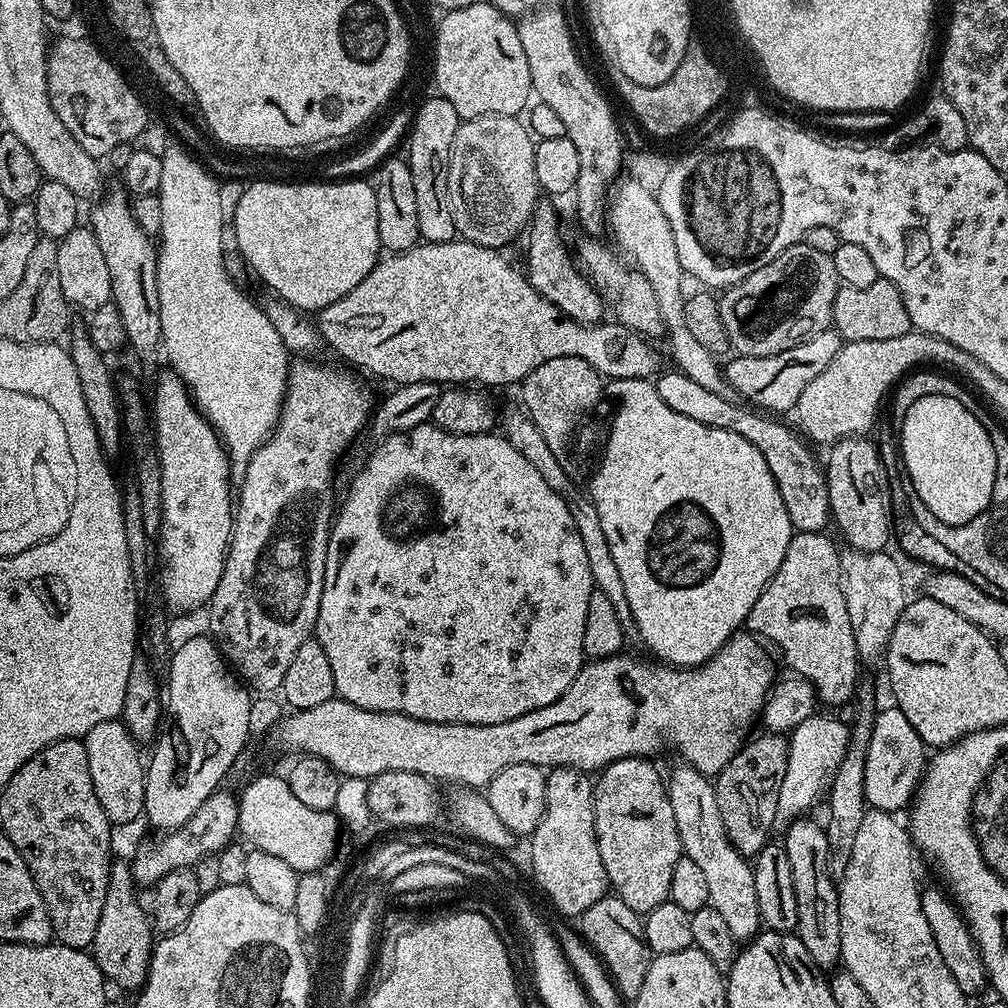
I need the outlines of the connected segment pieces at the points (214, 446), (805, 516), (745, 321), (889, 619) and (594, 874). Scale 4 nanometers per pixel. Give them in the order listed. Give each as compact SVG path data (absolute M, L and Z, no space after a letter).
M171 370L161 371L157 375L156 388L154 390L154 404L150 406L150 410L152 413L152 422L155 428L156 424L156 445L154 445L154 451L159 457L160 470L161 470L161 526L158 533L158 550L160 546L160 592L164 595L164 600L169 604L170 607L173 608L176 612L192 612L195 608L203 609L205 605L207 605L208 601L211 600L212 595L214 594L214 590L218 590L218 582L222 578L222 570L224 569L224 558L228 555L228 543L232 540L232 521L234 519L234 488L231 488L231 484L234 483L234 477L232 475L232 469L228 462L228 449L224 447L220 442L220 435L216 433L215 428L212 427L212 424L209 423L207 419L199 412L199 409L192 402L192 397L188 393L187 385L182 383L181 378L177 375L176 372Z
M680 371L663 372L655 377L654 383L658 398L662 398L662 402L666 402L670 410L678 410L678 414L686 414L686 418L702 422L702 426L714 426L718 430L742 434L742 438L746 438L746 442L750 442L750 446L754 446L754 450L758 450L758 454L766 458L766 466L770 466L770 474L774 474L778 494L782 494L786 514L790 514L790 522L796 532L824 532L829 527L828 481L825 469L821 461L819 464L812 457L804 446L805 441L795 431L792 433L786 425L776 421L779 419L771 418L743 403L736 404L718 398L713 391L698 386L693 379Z
M802 242L782 250L762 270L754 270L742 282L723 289L720 317L729 345L742 356L769 356L809 340L831 325L834 298L841 286L831 256L822 250L810 250Z
M847 546L840 551L839 566L847 614L854 630L857 656L865 663L883 657L889 636L906 603L902 570L889 554L887 551L862 552Z
M553 768L547 773L547 778L544 813L538 822L538 826L530 833L530 841L532 840L532 872L536 875L537 886L548 895L549 902L552 903L562 915L578 918L586 910L590 910L590 906L594 906L594 902L598 902L603 896L609 895L610 892L606 866L602 866L602 854L598 854L598 842L596 841L596 831L594 830L594 780L589 773L579 772L577 768Z

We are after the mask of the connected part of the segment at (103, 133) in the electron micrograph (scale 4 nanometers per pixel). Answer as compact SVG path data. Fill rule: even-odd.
M64 36L56 45L53 43L47 49L47 59L50 103L59 121L70 130L87 154L95 158L107 158L114 146L132 144L135 136L143 134L148 124L148 112L140 101L141 93L128 83L128 78L119 67L116 69L98 49L90 48L88 41L79 40L76 36Z

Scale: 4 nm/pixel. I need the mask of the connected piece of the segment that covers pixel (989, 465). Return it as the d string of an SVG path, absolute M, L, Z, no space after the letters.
M930 391L917 395L913 400L916 401L904 408L905 420L898 428L900 452L904 455L903 471L910 474L910 482L914 482L918 498L924 503L926 510L934 514L934 518L950 526L970 522L988 509L988 503L994 494L996 459L994 446L990 442L988 424L980 421L981 417L977 413L966 410L962 402L944 396L941 392Z

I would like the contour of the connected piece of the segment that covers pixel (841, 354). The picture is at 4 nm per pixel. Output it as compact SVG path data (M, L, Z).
M913 330L902 334L902 338L878 338L874 342L849 340L841 343L838 354L834 354L830 361L830 366L826 366L826 370L822 370L822 374L818 374L818 378L814 378L814 382L810 382L810 386L806 386L806 390L802 390L798 398L794 417L800 423L799 431L809 441L812 439L814 443L825 446L831 446L847 436L868 434L880 399L900 379L903 381L912 372L911 368L916 368L919 364L941 364L944 368L953 368L965 376L963 379L977 393L986 390L990 398L998 398L998 402L1004 404L1002 378L998 378L998 374L994 374L990 366L982 366L982 362L978 362L974 354L958 350L958 346L954 346L954 342L946 342L946 338Z

